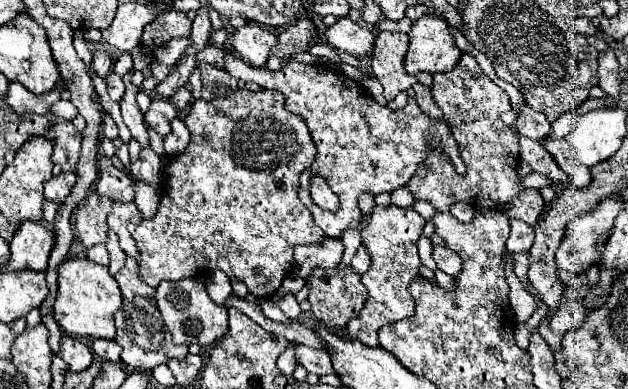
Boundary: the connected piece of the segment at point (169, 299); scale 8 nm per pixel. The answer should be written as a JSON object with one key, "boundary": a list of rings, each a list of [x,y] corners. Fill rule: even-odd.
{"boundary":[[[183,278],[177,282],[165,280],[157,286],[157,308],[163,314],[165,324],[169,326],[169,332],[173,336],[175,344],[199,344],[199,346],[211,346],[219,338],[225,336],[229,328],[229,312],[225,306],[215,304],[209,294],[205,292],[205,284],[197,278]]]}

